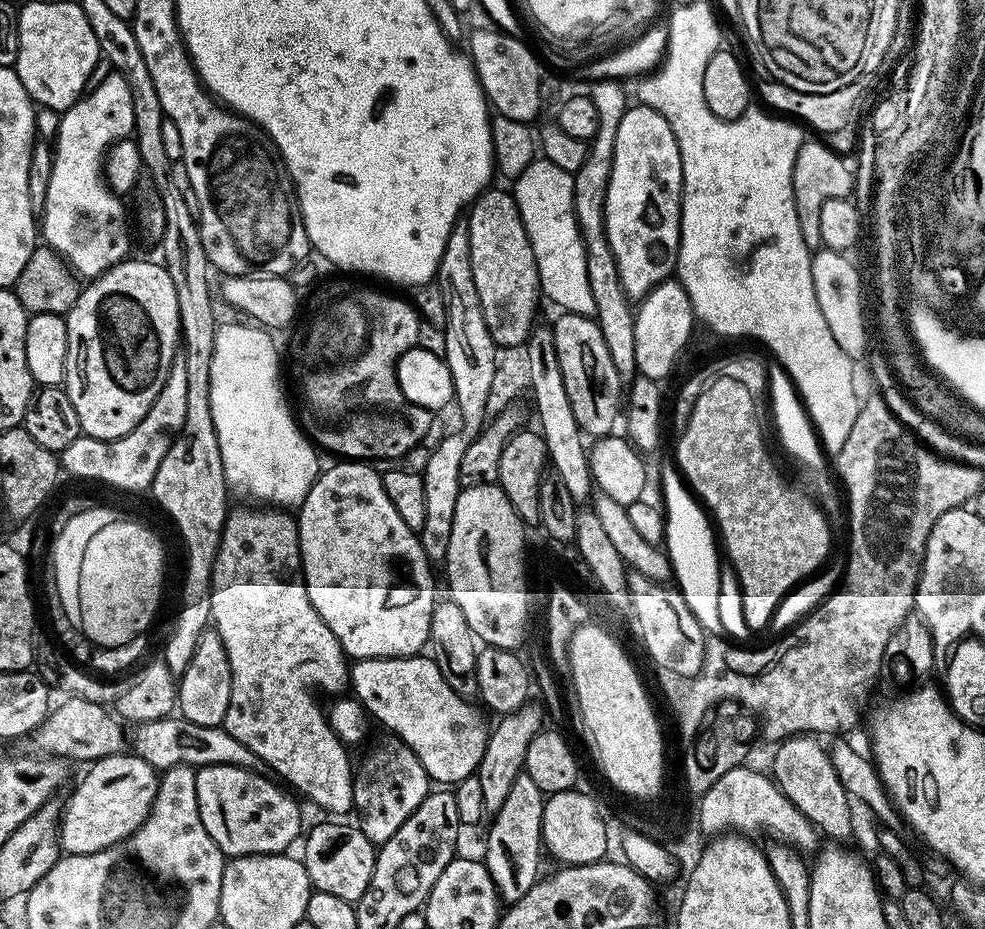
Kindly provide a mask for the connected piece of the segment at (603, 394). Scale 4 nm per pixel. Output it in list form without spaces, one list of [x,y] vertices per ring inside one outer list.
[[[564,312],[551,325],[554,334],[554,350],[558,354],[558,366],[562,370],[562,378],[566,382],[566,394],[570,398],[570,410],[574,410],[574,422],[578,422],[581,432],[588,438],[613,435],[612,428],[622,416],[622,381],[618,370],[614,370],[614,361],[610,358],[610,350],[606,350],[606,342],[602,338],[602,330],[591,316],[579,316],[573,312]]]

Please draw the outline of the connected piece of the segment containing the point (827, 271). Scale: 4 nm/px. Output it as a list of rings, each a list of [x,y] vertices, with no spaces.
[[[820,250],[812,257],[814,290],[818,294],[818,306],[822,306],[822,318],[834,334],[834,342],[842,346],[847,356],[859,358],[868,348],[868,332],[864,329],[864,300],[860,297],[860,272],[842,252]]]

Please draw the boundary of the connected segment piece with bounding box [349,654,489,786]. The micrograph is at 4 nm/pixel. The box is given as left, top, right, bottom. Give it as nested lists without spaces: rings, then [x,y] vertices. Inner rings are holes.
[[[429,655],[353,661],[349,685],[374,720],[380,720],[387,731],[415,750],[433,783],[455,786],[475,775],[488,745],[489,729],[476,706],[452,691]]]

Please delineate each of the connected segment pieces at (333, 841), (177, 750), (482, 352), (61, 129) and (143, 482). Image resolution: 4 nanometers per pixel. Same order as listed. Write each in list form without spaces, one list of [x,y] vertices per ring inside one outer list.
[[[322,822],[305,835],[302,859],[313,887],[320,892],[334,894],[344,901],[356,903],[370,884],[376,861],[376,846],[369,842],[358,826],[338,822]]]
[[[173,714],[164,720],[155,720],[145,724],[135,725],[130,736],[130,744],[134,747],[135,755],[141,756],[151,768],[163,770],[173,768],[179,764],[188,764],[191,768],[205,768],[206,766],[238,766],[253,770],[261,767],[262,761],[250,750],[250,746],[242,746],[234,734],[227,732],[223,726],[198,726]]]
[[[467,219],[457,220],[446,238],[446,250],[438,262],[434,277],[440,283],[440,292],[448,303],[448,325],[444,328],[444,348],[442,355],[448,361],[450,378],[454,382],[456,395],[454,403],[460,407],[464,425],[458,430],[449,431],[436,444],[436,449],[428,456],[422,467],[424,485],[426,486],[426,522],[418,529],[420,545],[426,558],[436,566],[443,565],[448,558],[450,530],[454,530],[454,506],[458,506],[460,493],[460,475],[462,474],[462,454],[470,442],[480,435],[485,425],[484,414],[489,411],[488,399],[494,384],[496,353],[498,346],[486,330],[482,318],[482,306],[478,302],[478,290],[474,286],[474,270],[470,266],[470,230]]]
[[[109,74],[94,88],[91,89],[92,96],[91,92],[81,96],[73,108],[67,108],[59,117],[60,125],[56,128],[52,169],[46,191],[46,208],[44,215],[38,220],[43,243],[53,248],[81,278],[101,276],[106,270],[129,259],[131,252],[128,251],[132,248],[132,236],[128,233],[128,212],[120,201],[123,199],[108,187],[103,173],[104,158],[109,148],[133,135],[134,106],[130,98],[130,86],[126,86],[122,77]]]
[[[178,358],[173,362],[170,374],[166,378],[166,386],[158,390],[158,398],[146,410],[142,422],[117,440],[99,440],[93,436],[80,435],[77,440],[70,442],[66,450],[59,453],[58,464],[72,476],[77,476],[80,480],[97,480],[100,484],[109,484],[112,488],[121,488],[124,492],[144,492],[151,489],[154,482],[154,474],[158,474],[158,466],[162,466],[162,458],[166,458],[166,450],[170,450],[174,437],[179,433],[180,427],[186,422],[186,362],[183,358]]]

